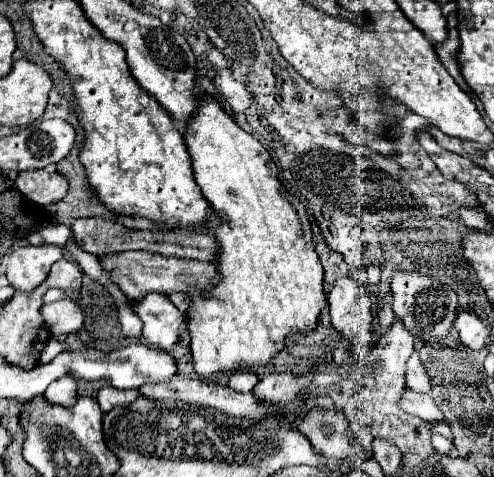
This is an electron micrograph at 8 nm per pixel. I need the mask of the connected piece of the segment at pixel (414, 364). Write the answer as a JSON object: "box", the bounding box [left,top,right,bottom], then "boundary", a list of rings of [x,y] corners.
{"box":[406,352,432,393],"boundary":[[[414,352],[408,360],[408,372],[406,372],[406,388],[408,390],[416,390],[418,393],[429,393],[432,389],[432,380],[430,376],[426,376],[426,368],[424,368],[424,382],[422,382],[422,360],[420,356]]]}

